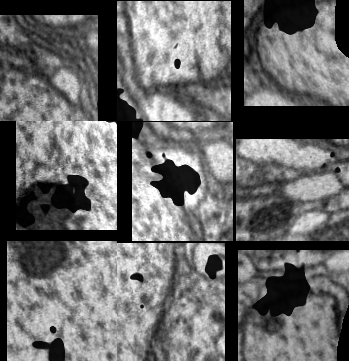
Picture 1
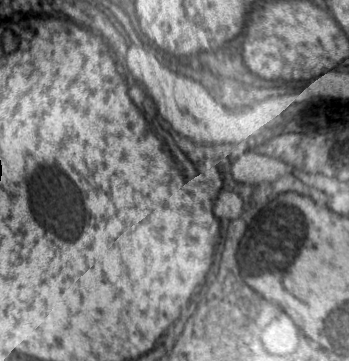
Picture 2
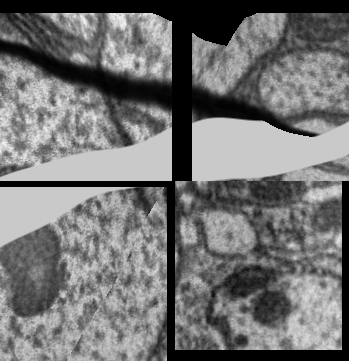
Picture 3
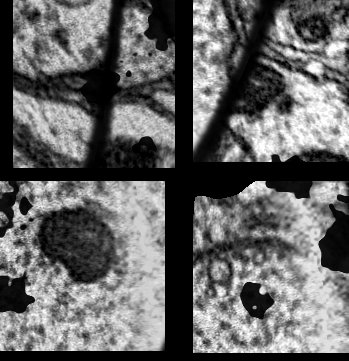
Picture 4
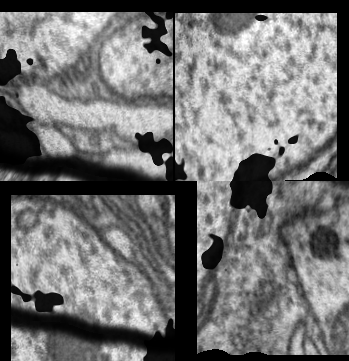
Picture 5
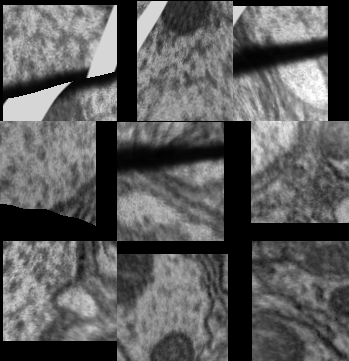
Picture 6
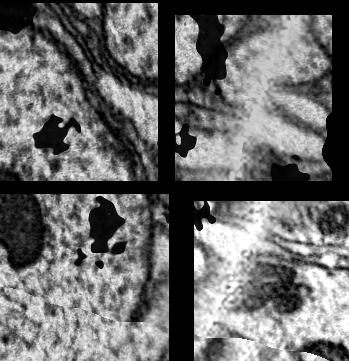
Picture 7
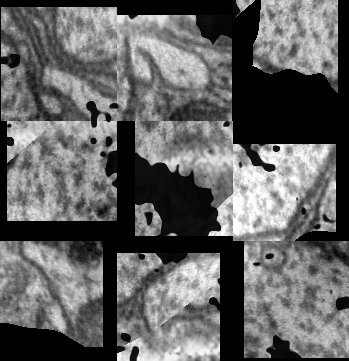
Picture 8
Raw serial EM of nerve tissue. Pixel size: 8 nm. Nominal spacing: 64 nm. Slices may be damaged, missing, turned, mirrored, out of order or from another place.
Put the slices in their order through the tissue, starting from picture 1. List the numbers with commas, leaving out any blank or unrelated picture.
1, 5, 3, 8, 7, 4, 2, 6

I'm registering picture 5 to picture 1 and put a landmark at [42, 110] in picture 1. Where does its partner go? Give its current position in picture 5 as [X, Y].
[82, 258]

